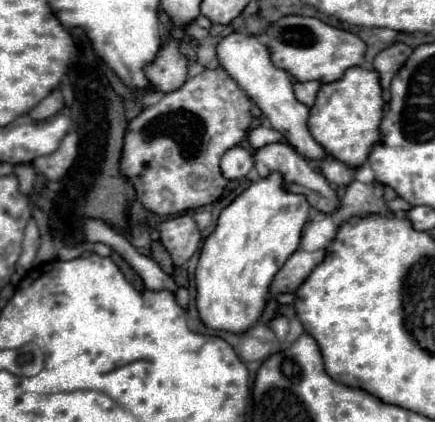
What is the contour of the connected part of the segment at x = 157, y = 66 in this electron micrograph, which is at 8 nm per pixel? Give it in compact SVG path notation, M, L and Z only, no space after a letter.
M166 39L160 45L158 55L144 67L152 91L172 93L180 89L188 79L188 59L182 55L178 41Z

